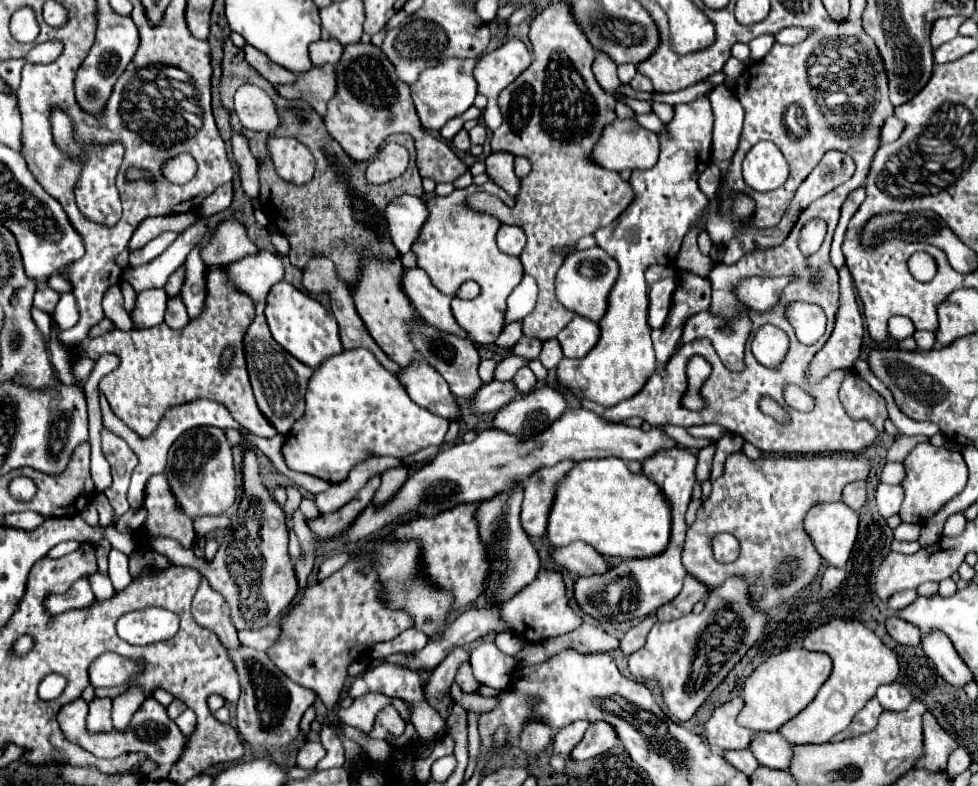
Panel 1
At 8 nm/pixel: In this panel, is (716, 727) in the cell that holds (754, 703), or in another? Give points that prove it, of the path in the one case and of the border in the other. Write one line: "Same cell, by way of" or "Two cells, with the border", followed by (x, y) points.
Two cells, with the border (742, 697), (744, 699), (744, 708), (738, 715), (737, 722), (754, 733)

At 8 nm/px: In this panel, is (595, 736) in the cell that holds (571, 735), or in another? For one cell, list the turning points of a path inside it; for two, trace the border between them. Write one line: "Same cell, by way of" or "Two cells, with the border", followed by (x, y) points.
Two cells, with the border (570, 755), (573, 748), (583, 739), (590, 723)

